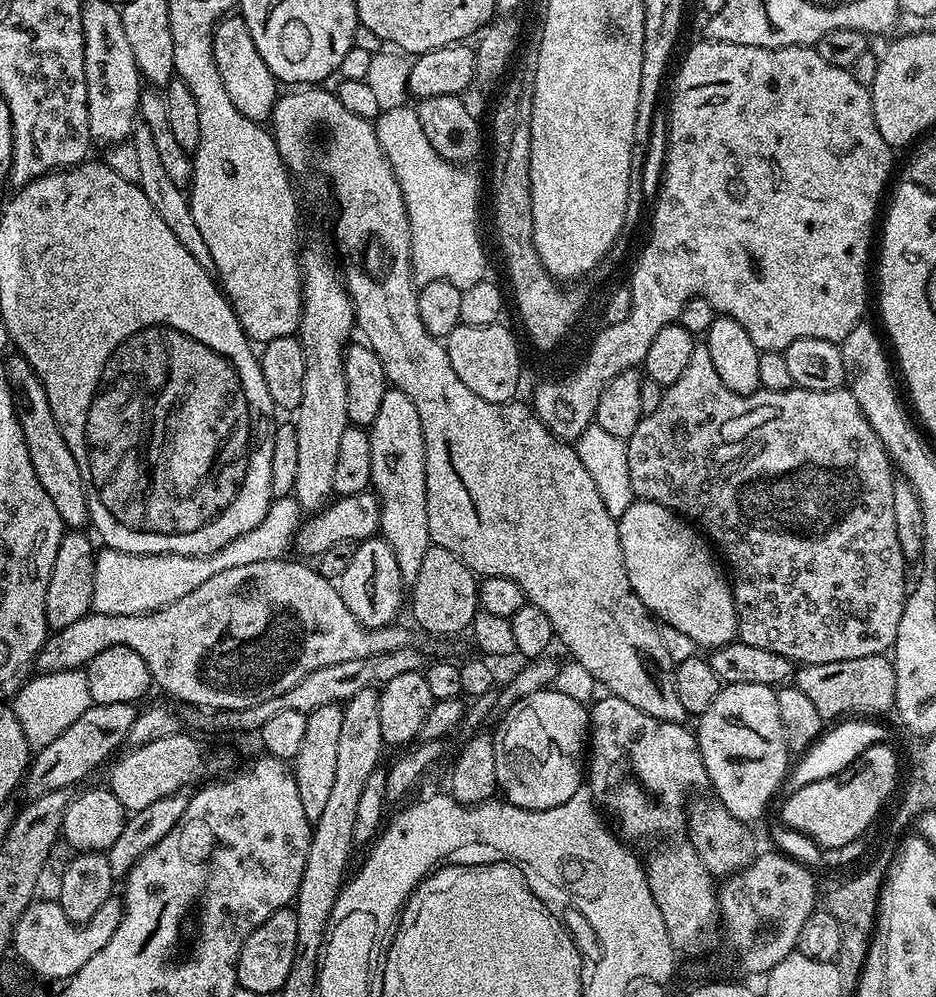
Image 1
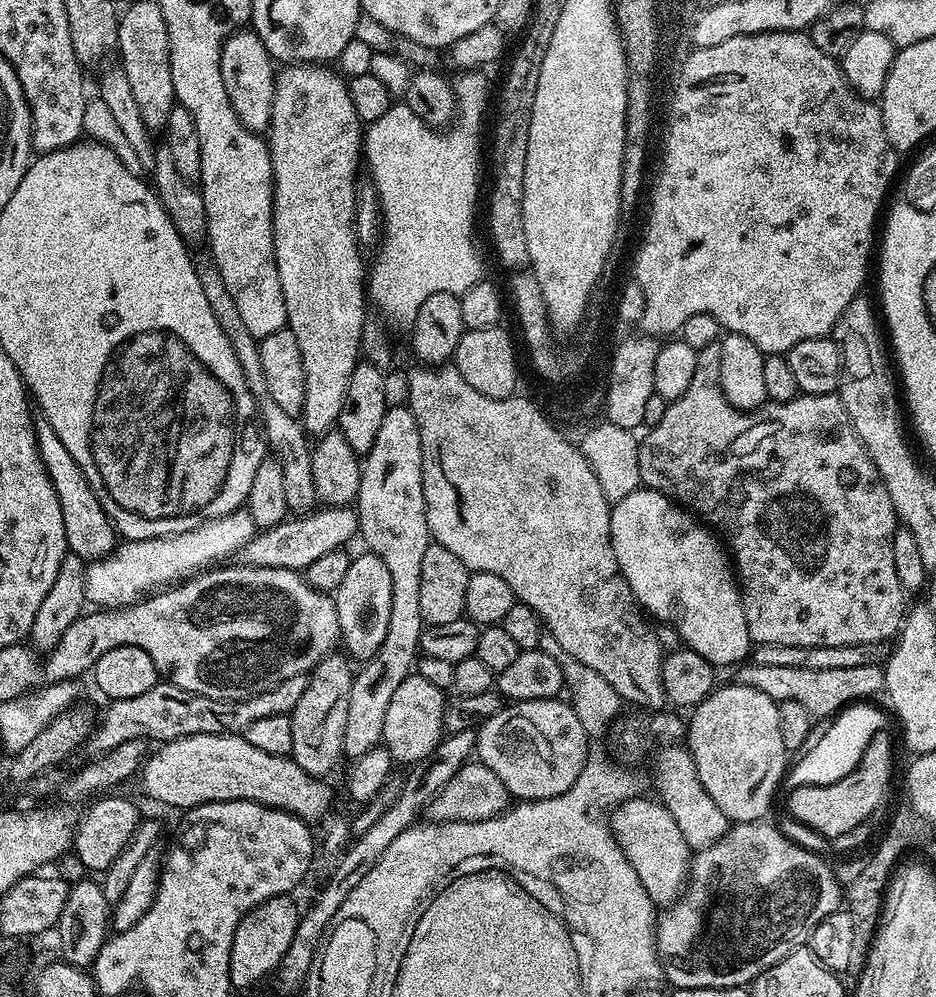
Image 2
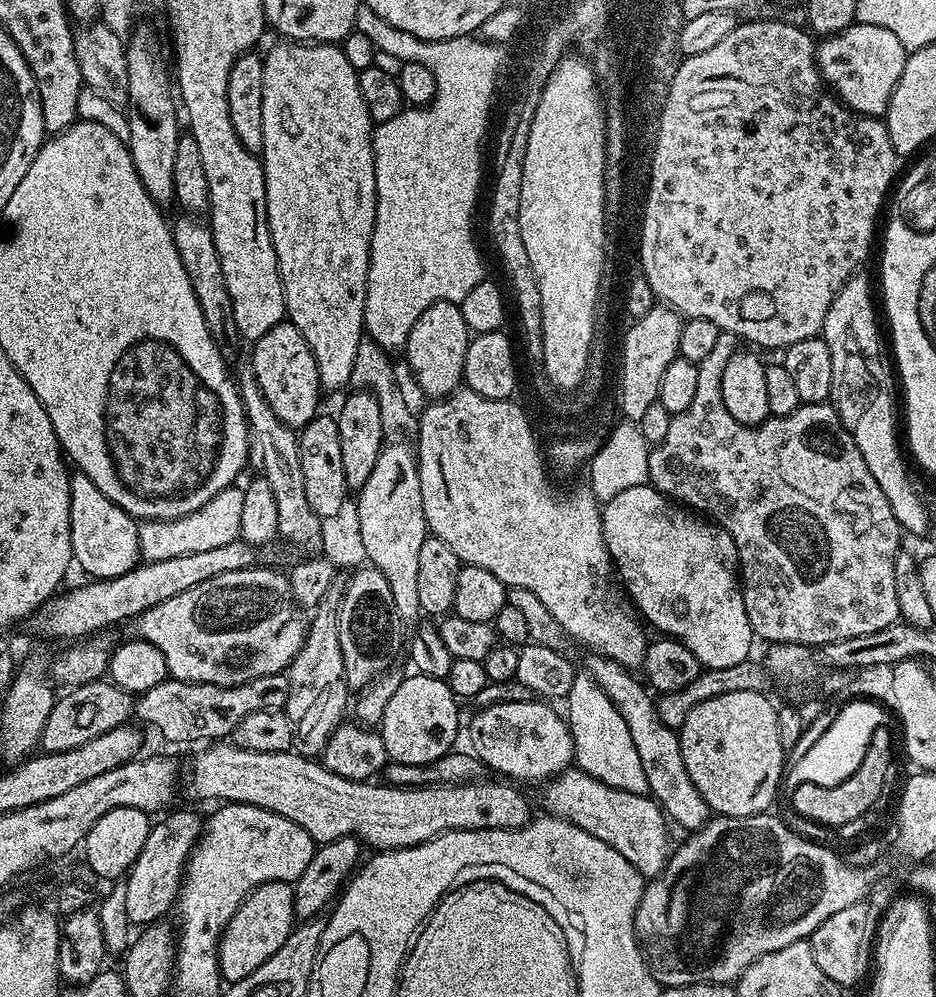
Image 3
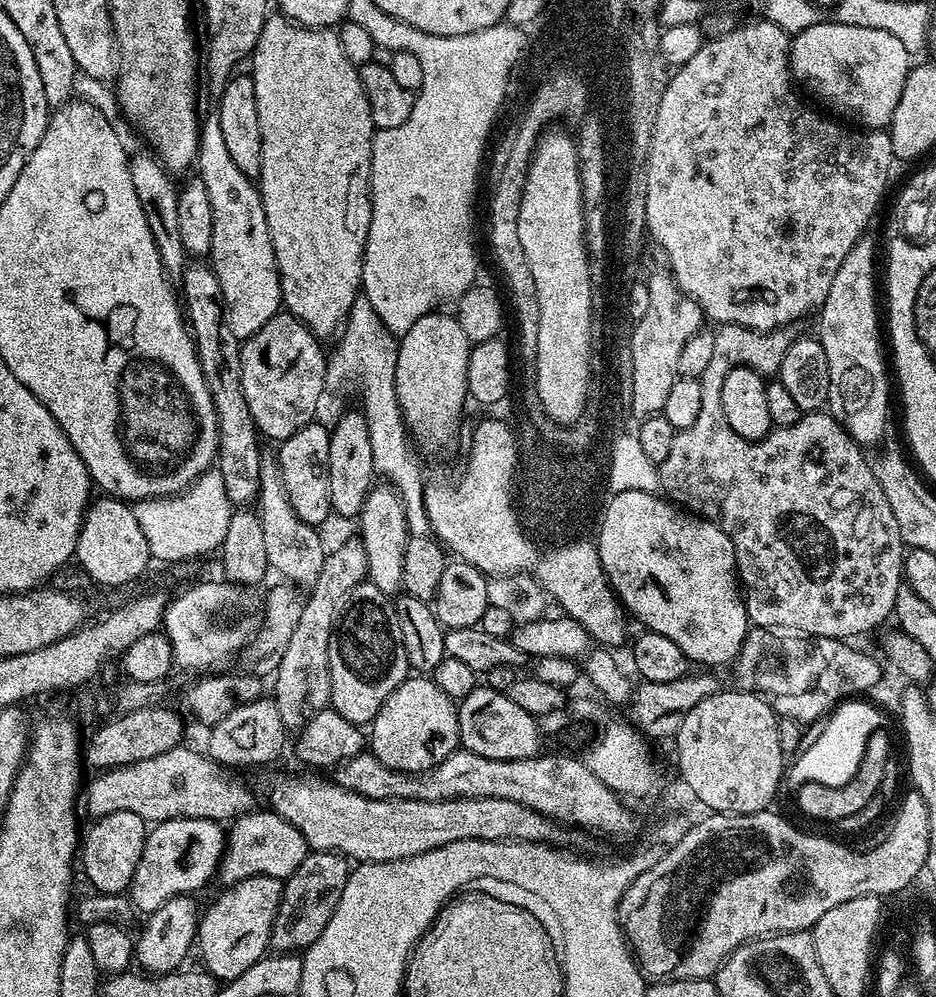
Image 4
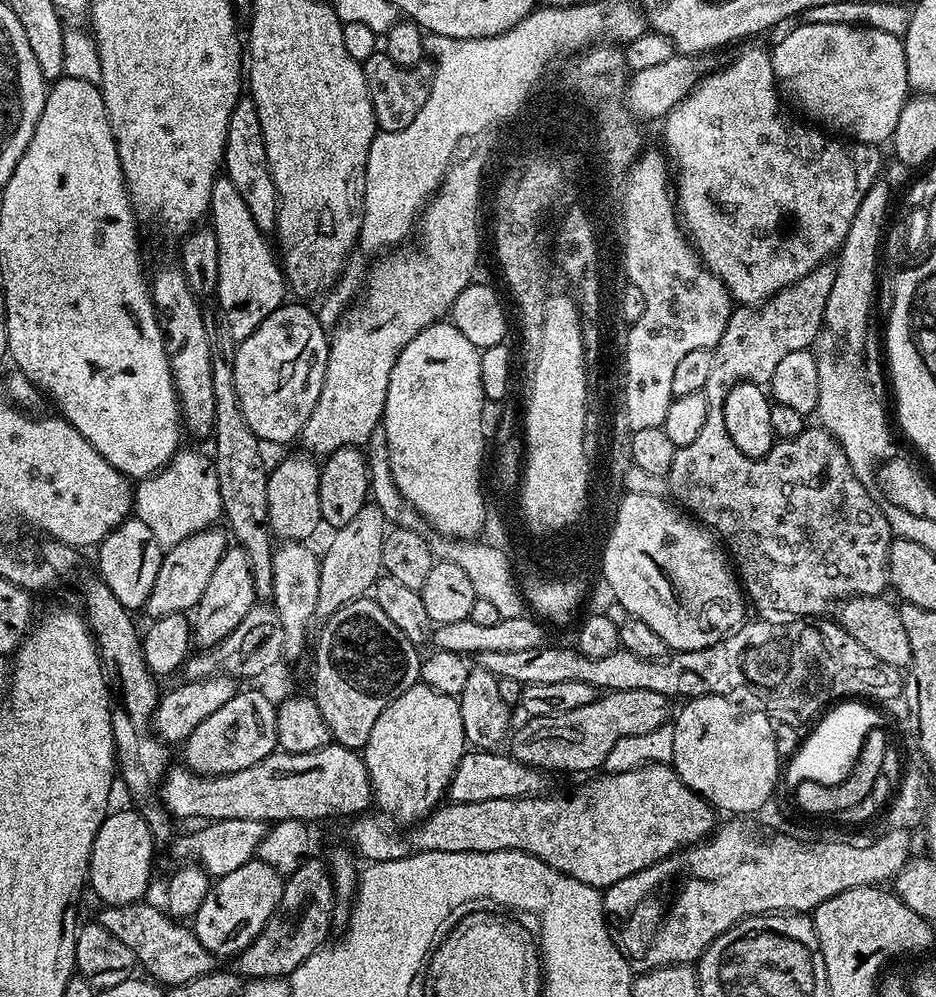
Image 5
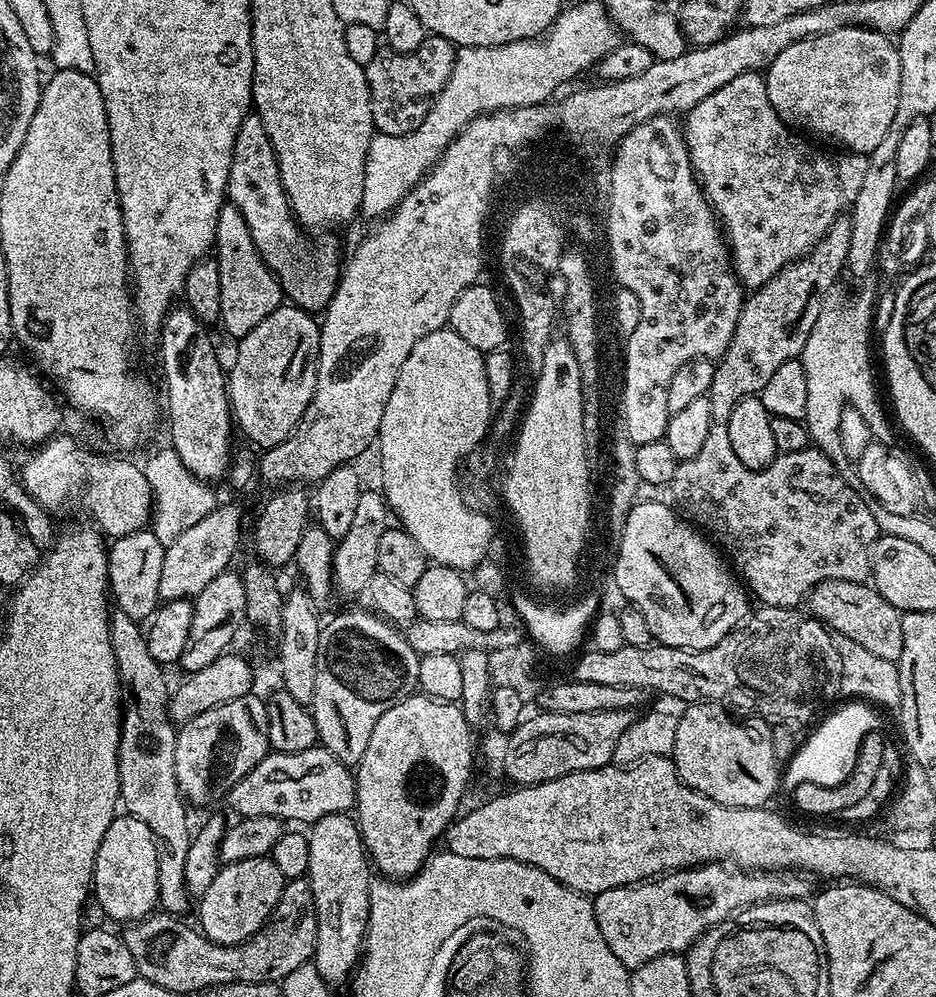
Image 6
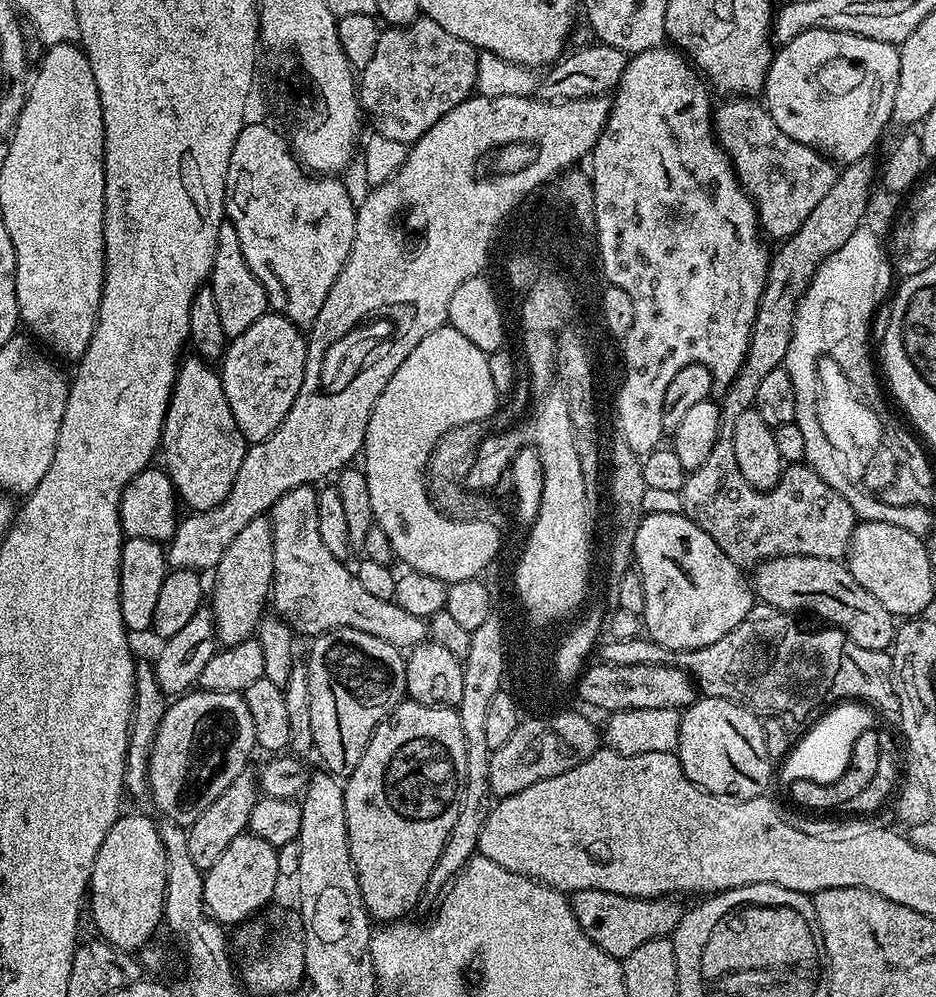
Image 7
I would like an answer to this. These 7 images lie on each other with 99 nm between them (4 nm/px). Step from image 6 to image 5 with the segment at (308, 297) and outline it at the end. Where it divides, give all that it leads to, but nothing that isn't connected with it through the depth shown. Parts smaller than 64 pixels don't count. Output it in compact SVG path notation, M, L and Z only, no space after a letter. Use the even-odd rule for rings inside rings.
M251 98L240 99L230 114L230 126L226 130L222 168L226 173L226 178L230 182L234 182L238 194L242 194L242 202L246 202L246 207L254 216L256 225L265 234L271 233L276 226L276 206L278 203L276 187L266 158L266 146L262 138L260 119Z

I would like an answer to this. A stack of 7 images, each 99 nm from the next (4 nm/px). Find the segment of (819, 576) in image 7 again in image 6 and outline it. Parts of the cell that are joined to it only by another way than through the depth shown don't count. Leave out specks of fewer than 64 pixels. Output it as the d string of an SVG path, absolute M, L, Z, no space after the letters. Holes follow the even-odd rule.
M824 580L809 593L811 613L831 630L845 634L866 650L888 661L899 661L902 652L901 613L867 583Z

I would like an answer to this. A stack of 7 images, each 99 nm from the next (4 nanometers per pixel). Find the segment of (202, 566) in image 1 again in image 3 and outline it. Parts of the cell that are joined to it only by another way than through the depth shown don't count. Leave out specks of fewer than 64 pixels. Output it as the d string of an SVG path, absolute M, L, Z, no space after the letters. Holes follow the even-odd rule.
M233 486L222 490L213 500L206 502L206 506L185 516L145 519L139 525L141 557L151 562L189 556L202 550L214 550L214 546L226 546L226 542L239 537L243 497L243 491Z

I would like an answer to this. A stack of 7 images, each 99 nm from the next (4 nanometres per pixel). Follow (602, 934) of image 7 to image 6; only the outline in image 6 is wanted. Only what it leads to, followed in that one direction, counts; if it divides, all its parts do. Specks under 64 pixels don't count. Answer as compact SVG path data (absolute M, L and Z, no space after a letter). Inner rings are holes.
M723 863L698 864L694 868L682 868L679 872L670 872L662 876L645 880L643 884L627 884L614 890L602 890L592 900L594 918L606 946L614 950L618 962L630 970L635 970L650 960L667 952L687 953L694 941L708 928L736 915L741 908L749 904L761 904L767 900L799 900L807 897L808 884L803 875L792 870L783 872L754 872L737 870Z

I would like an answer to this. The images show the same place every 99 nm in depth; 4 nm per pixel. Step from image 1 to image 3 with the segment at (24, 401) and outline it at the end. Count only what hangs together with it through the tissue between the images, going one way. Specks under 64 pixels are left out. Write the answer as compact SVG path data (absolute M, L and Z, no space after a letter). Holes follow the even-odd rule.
M79 470L71 473L72 481L70 482L70 524L72 526L72 559L84 572L89 572L89 577L97 580L109 580L115 576L121 576L126 574L132 568L136 567L137 564L141 563L142 557L140 554L140 530L137 521L125 508L119 508L113 500L106 498L106 494L102 494L102 490L98 490L98 486L94 486L94 482L90 482L90 478L86 473Z

